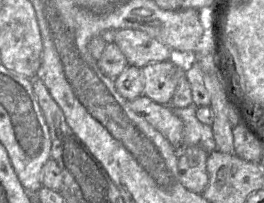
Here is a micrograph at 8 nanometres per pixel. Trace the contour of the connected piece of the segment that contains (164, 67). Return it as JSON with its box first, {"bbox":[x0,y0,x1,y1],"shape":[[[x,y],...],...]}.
{"bbox":[142,54,186,105],"shape":[[[176,54],[170,60],[148,64],[142,68],[144,77],[143,95],[163,105],[170,105],[174,92],[181,77],[186,76],[182,62],[186,56]]]}

